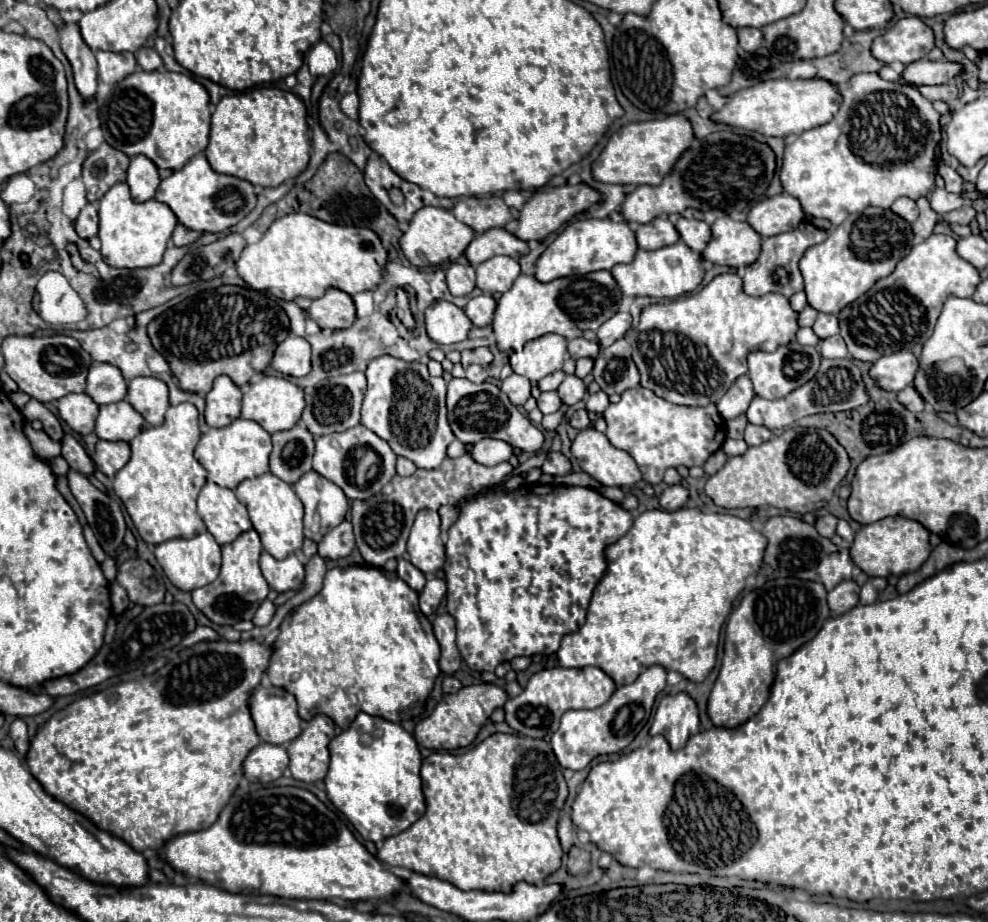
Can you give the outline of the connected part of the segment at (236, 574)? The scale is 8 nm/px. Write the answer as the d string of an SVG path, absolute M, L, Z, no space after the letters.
M254 529L242 533L236 541L228 543L222 547L222 569L216 581L202 589L192 591L192 601L194 605L212 621L218 625L236 625L238 621L246 619L250 621L258 609L258 605L266 599L268 595L268 583L264 581L260 567L258 567L258 557L262 551L260 537Z

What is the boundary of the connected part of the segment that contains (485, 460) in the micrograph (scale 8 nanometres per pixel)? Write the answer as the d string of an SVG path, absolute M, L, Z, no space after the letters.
M482 439L474 445L472 455L482 465L498 465L514 455L514 447L500 439Z

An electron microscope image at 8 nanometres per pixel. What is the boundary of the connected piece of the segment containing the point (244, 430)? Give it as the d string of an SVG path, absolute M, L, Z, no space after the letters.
M234 419L222 429L208 429L194 451L194 457L208 471L208 479L220 487L236 489L240 481L268 473L268 457L272 451L270 433L248 419Z

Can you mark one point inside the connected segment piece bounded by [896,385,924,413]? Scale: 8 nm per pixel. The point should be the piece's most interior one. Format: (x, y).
(908, 397)

